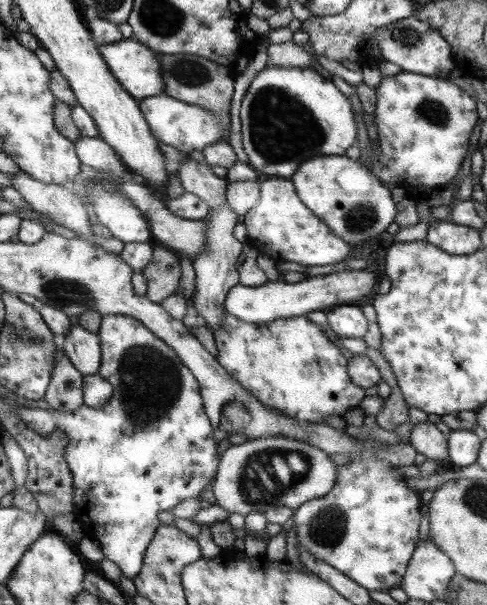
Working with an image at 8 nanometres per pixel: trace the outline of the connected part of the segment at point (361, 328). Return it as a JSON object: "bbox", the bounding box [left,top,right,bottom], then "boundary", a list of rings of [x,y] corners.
{"bbox":[327,304,368,338],"boundary":[[[341,304],[327,310],[328,325],[341,337],[363,338],[368,331],[365,310],[356,304]]]}

